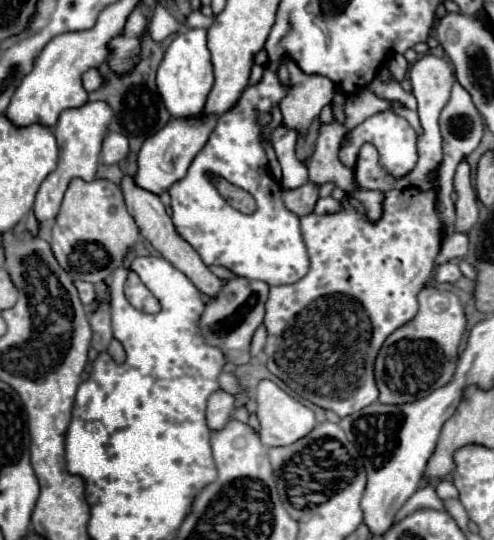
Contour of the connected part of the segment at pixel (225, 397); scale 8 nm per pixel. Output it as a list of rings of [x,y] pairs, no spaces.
[[[218,389],[216,393],[210,395],[208,399],[208,411],[206,411],[206,421],[210,431],[224,429],[224,425],[230,421],[232,411],[234,411],[234,397],[228,395],[226,391]]]

